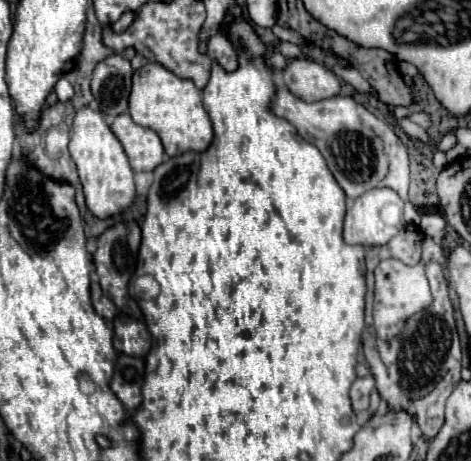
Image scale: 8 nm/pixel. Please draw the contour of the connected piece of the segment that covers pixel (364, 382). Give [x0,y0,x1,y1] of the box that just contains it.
[350,377,374,413]

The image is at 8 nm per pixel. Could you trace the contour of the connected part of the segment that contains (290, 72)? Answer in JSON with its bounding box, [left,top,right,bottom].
[284,59,340,103]

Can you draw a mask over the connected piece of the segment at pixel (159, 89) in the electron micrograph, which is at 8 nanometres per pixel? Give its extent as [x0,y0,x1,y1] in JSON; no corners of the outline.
[130,63,212,155]

